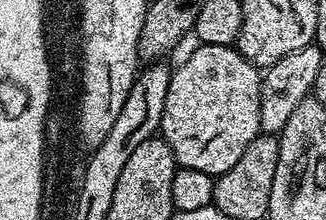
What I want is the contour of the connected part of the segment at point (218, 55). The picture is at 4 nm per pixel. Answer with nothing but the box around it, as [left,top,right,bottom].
[160,44,262,178]

